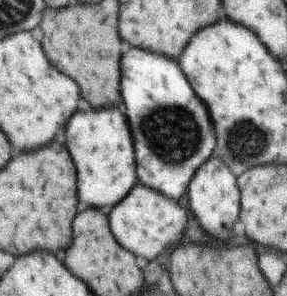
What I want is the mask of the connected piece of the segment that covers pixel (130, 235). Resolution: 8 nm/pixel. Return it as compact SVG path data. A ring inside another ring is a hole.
M139 183L123 202L112 209L109 216L113 233L129 251L155 261L169 245L181 243L187 233L189 213L179 202Z

